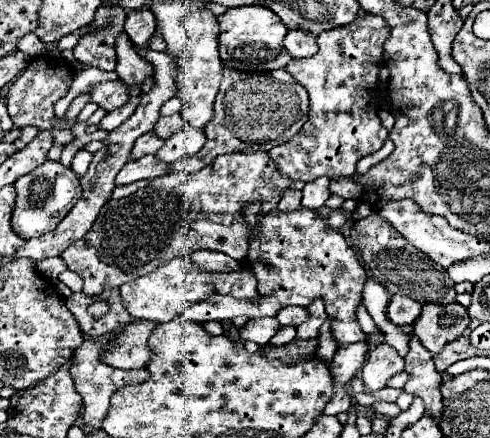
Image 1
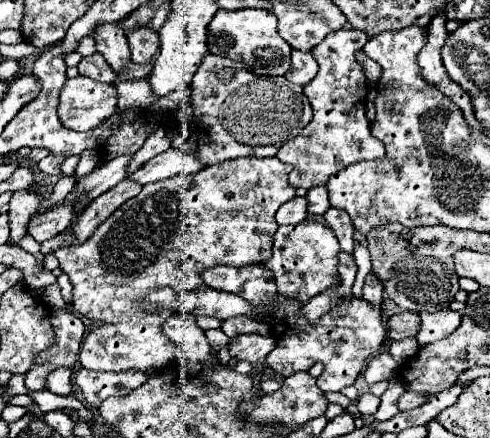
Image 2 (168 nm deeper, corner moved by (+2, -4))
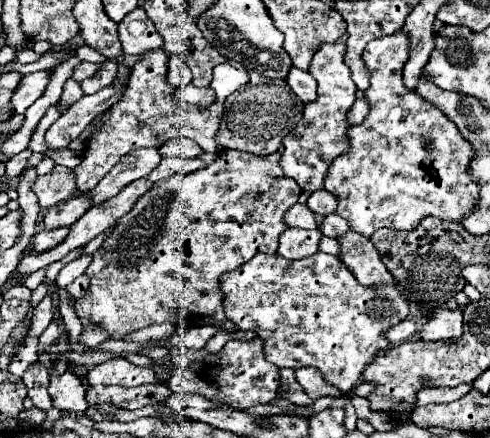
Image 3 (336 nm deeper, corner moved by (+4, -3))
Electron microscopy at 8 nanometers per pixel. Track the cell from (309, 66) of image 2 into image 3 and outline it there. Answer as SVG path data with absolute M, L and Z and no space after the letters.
M292 67L286 81L302 103L316 101L316 83L314 83L314 77L308 71L298 71L296 67Z

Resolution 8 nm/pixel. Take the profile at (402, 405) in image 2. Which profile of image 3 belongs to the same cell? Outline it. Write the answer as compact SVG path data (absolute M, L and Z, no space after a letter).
M472 383L456 385L456 387L434 387L434 389L420 389L418 391L418 403L416 405L426 405L426 403L448 403L464 397L472 389Z

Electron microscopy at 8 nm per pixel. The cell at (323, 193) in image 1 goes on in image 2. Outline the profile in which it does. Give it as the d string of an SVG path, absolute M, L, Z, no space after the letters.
M314 186L314 188L310 188L308 194L306 194L306 198L308 198L308 212L314 214L314 216L316 214L324 214L330 208L326 186Z

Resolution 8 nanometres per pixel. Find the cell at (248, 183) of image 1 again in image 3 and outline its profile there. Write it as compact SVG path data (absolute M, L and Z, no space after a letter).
M222 151L218 163L210 163L210 167L202 171L156 181L154 187L138 199L134 209L118 221L114 233L94 253L86 269L90 287L76 303L80 321L84 325L92 323L104 327L112 339L122 339L128 331L152 323L174 323L176 327L214 325L228 333L238 331L224 313L220 275L244 265L256 253L276 253L278 237L288 229L284 213L298 203L300 193L302 189L298 183L284 175L280 153L258 157L244 151Z

